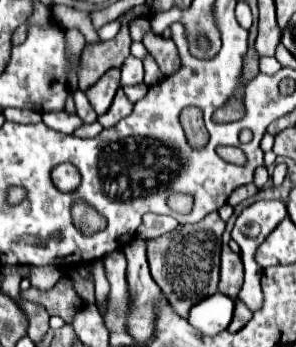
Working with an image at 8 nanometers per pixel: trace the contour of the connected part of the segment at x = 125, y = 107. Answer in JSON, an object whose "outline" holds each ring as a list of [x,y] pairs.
{"outline":[[[119,89],[117,95],[115,95],[115,101],[113,101],[113,105],[111,105],[111,109],[109,109],[105,115],[101,115],[97,121],[99,121],[103,127],[113,127],[117,121],[121,121],[123,117],[127,117],[131,111],[133,111],[133,103],[129,103],[129,99],[127,99],[127,95],[123,93],[123,89]]]}

